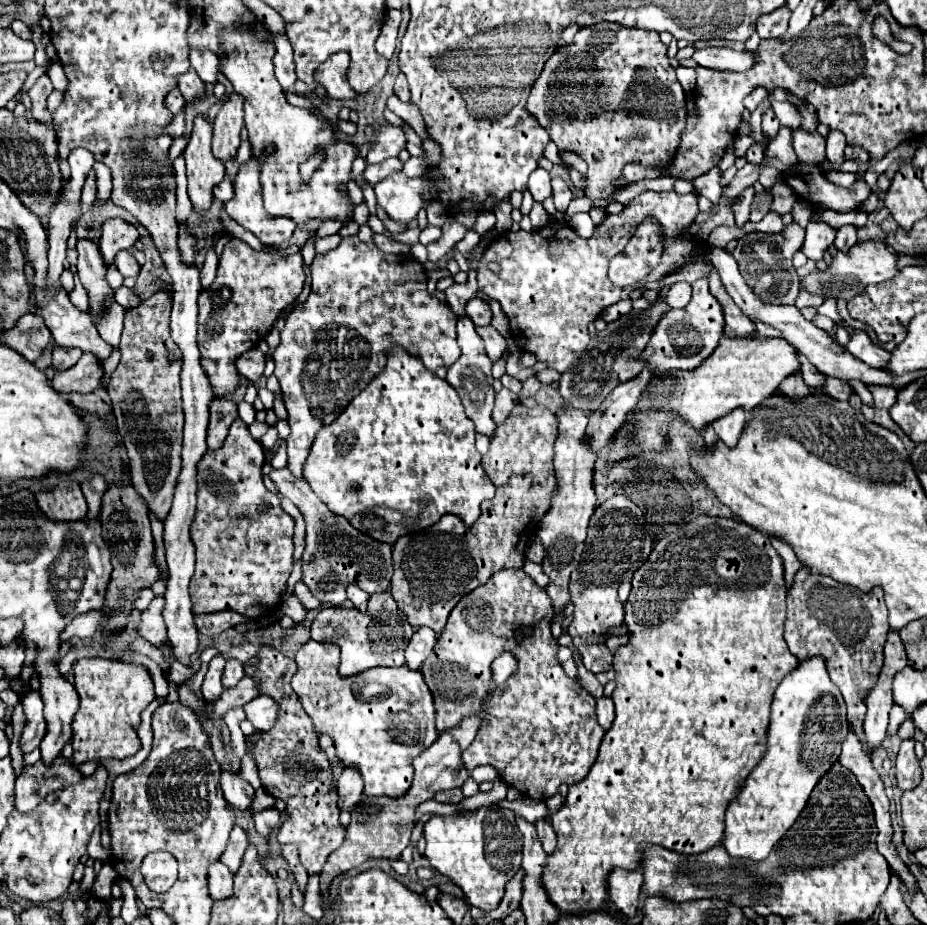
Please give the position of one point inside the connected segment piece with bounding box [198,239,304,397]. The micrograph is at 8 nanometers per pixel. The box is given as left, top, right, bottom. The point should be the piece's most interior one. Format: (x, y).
(251, 289)

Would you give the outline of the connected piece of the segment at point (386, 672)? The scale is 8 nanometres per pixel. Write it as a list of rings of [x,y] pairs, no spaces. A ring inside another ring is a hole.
[[[306,641],[296,653],[298,671],[292,677],[292,689],[298,695],[304,711],[312,717],[316,733],[326,733],[334,739],[334,747],[338,759],[350,759],[362,779],[364,779],[364,795],[388,795],[388,797],[402,797],[410,783],[412,783],[412,759],[420,755],[428,745],[432,745],[438,737],[434,727],[434,705],[426,705],[416,695],[428,695],[428,685],[422,679],[420,671],[412,671],[406,665],[402,667],[376,667],[364,673],[356,673],[356,677],[340,677],[338,663],[340,663],[340,647],[332,643],[320,641]],[[372,685],[376,685],[378,693],[372,693]],[[400,691],[422,691],[404,693],[408,701],[402,703]],[[400,713],[414,715],[414,729],[400,731]]]

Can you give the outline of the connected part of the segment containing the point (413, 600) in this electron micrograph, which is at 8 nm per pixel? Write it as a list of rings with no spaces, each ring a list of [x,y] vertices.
[[[518,403],[508,415],[508,419],[496,425],[496,437],[490,437],[490,449],[482,457],[484,471],[492,479],[496,487],[496,495],[494,499],[482,503],[482,515],[478,517],[478,521],[472,527],[466,527],[464,521],[460,521],[460,517],[444,515],[436,525],[420,533],[404,535],[396,541],[396,545],[392,547],[394,575],[392,575],[390,593],[396,599],[398,607],[406,613],[408,623],[412,627],[426,625],[436,633],[440,633],[446,625],[452,607],[460,601],[460,597],[484,585],[496,571],[522,569],[528,539],[536,531],[538,521],[548,511],[550,495],[556,487],[554,469],[552,469],[556,433],[558,433],[558,421],[552,411],[548,411],[542,405],[528,409],[522,403]]]

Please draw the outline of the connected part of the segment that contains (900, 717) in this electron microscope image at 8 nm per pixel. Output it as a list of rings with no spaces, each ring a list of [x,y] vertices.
[[[894,705],[894,707],[892,707],[892,711],[890,711],[888,733],[890,733],[890,735],[894,735],[894,733],[896,733],[896,729],[898,729],[898,725],[900,725],[906,717],[908,717],[908,715],[904,713],[904,709],[900,709],[900,705]]]

